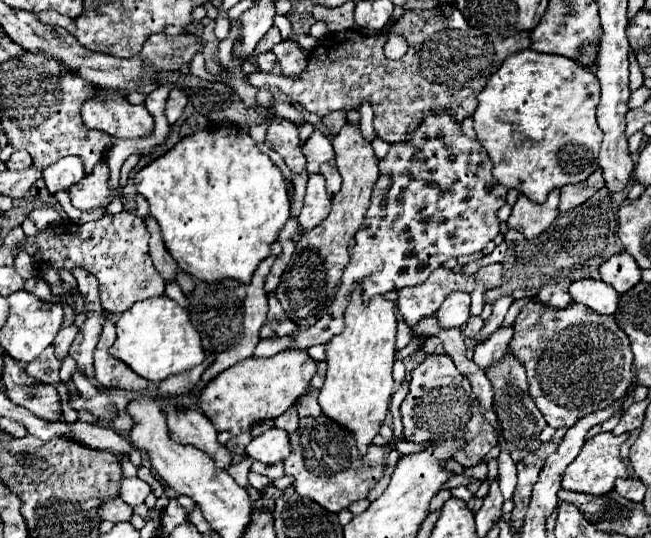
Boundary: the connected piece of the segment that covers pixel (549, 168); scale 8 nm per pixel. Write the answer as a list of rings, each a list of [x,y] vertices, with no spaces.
[[[532,48],[508,56],[480,92],[478,108],[472,114],[476,136],[494,164],[494,178],[506,188],[516,188],[526,194],[532,202],[544,202],[554,188],[584,182],[598,168],[598,148],[602,140],[602,132],[596,124],[598,100],[600,84],[594,72],[566,56],[542,54]]]

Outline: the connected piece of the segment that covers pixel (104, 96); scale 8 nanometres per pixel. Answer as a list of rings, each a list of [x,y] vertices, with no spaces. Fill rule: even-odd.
[[[96,90],[92,100],[82,104],[82,118],[88,128],[116,138],[140,138],[154,130],[154,120],[144,104],[130,104],[120,90]]]

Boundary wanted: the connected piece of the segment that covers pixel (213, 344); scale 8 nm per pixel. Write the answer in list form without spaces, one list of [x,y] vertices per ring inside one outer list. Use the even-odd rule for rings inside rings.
[[[276,255],[264,258],[258,264],[248,284],[240,280],[232,280],[232,278],[224,278],[218,284],[208,284],[198,280],[196,288],[190,294],[186,294],[186,300],[190,304],[188,314],[190,314],[192,326],[200,332],[204,350],[216,356],[216,362],[202,374],[202,382],[198,388],[204,388],[220,372],[252,356],[260,340],[260,326],[266,322],[266,312],[268,312],[268,294],[264,290],[264,280],[275,259]]]

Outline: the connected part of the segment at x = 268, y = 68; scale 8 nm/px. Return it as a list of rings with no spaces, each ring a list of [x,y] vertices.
[[[262,52],[262,54],[258,54],[258,66],[260,66],[262,72],[272,72],[272,68],[276,66],[274,52]]]

